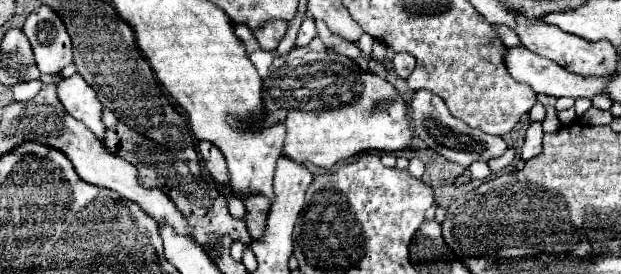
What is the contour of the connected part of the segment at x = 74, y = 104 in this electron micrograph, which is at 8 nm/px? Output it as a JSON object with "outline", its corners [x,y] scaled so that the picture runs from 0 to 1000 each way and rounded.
{"outline":[[[129,270],[100,292],[100,307],[93,314],[93,365],[116,431],[135,445],[158,504],[167,496],[171,467],[161,438],[164,380],[155,358],[155,336],[138,307]]]}

